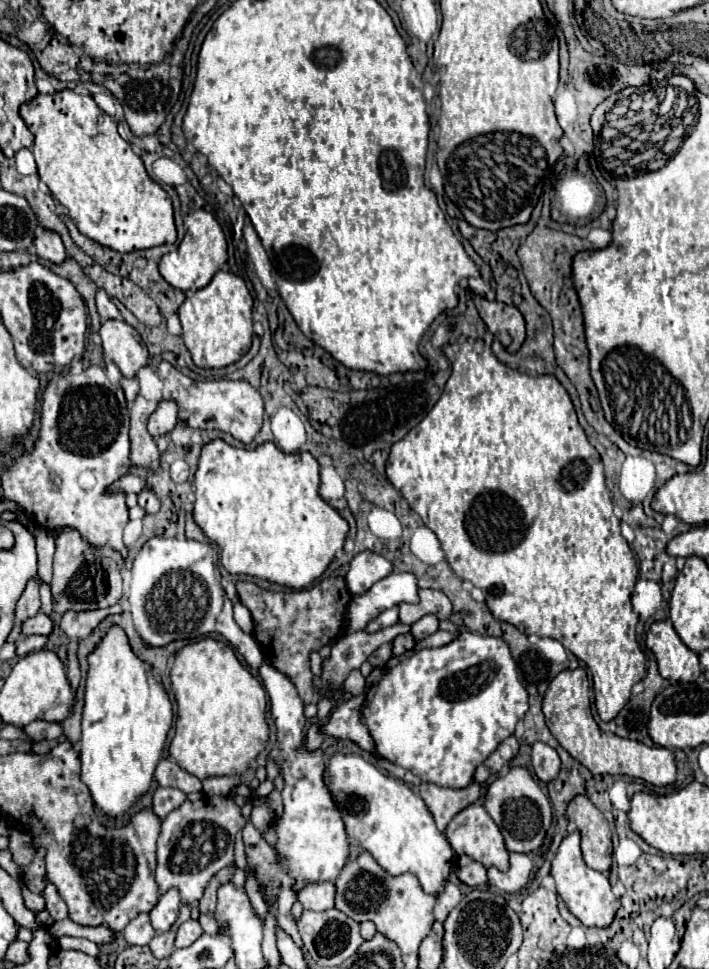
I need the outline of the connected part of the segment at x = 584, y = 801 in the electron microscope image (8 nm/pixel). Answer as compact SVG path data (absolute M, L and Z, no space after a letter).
M576 796L568 804L568 818L582 834L582 854L588 868L608 872L612 864L612 832L608 820L588 796Z

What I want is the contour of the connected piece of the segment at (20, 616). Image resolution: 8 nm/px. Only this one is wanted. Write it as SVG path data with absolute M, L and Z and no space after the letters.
M30 580L24 594L20 596L18 604L16 604L16 614L14 614L14 628L8 636L8 642L18 642L20 636L22 636L22 622L26 618L32 618L40 612L40 594L38 594L38 582L36 580Z

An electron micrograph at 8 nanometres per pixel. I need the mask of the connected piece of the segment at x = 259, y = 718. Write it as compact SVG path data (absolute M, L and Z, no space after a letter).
M212 638L182 648L176 654L170 678L176 696L176 732L168 748L170 756L180 764L180 768L200 780L210 776L242 776L250 762L266 748L270 736L266 724L266 692L262 684L240 664L236 654L224 642Z

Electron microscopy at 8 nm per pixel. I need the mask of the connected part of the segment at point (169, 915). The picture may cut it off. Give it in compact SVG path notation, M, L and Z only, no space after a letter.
M168 890L166 894L160 896L158 904L154 906L154 910L150 912L152 918L152 926L156 930L156 934L160 932L168 932L168 928L176 922L178 918L178 910L180 910L180 894L176 890Z

